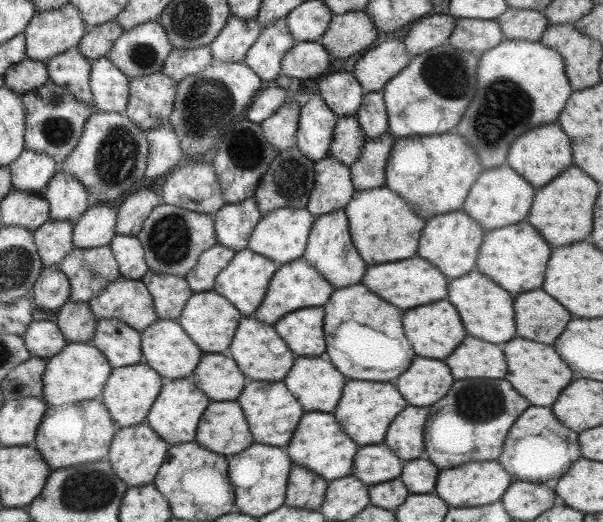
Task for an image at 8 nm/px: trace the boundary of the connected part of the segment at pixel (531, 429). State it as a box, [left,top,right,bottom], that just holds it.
[497,405,581,483]

